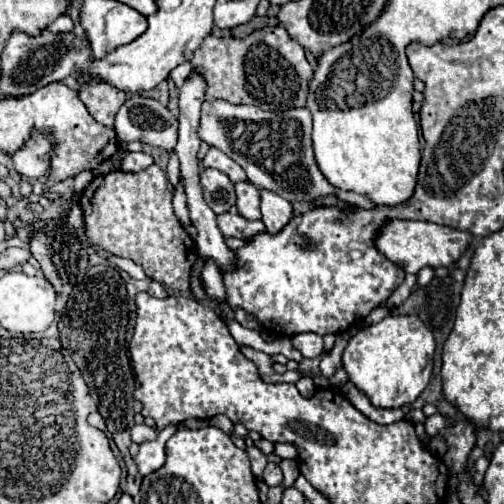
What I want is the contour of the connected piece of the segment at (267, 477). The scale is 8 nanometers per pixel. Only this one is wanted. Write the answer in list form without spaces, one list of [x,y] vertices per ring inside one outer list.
[[[268,464],[266,466],[266,470],[264,470],[264,482],[268,484],[268,486],[278,486],[280,482],[282,482],[282,470],[280,470],[280,466],[278,464]]]

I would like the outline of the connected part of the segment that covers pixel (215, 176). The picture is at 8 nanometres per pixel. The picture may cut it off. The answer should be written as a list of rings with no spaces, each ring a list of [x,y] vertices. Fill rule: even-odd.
[[[206,168],[200,174],[202,192],[206,196],[206,204],[214,214],[224,214],[236,204],[236,190],[230,178],[214,168]]]

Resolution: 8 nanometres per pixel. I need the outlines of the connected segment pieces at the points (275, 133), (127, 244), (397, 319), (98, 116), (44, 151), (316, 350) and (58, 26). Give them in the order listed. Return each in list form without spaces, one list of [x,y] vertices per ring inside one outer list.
[[[226,100],[204,102],[198,136],[210,146],[220,148],[226,156],[242,166],[248,180],[256,188],[278,192],[288,202],[300,202],[314,208],[318,196],[338,196],[344,202],[372,208],[374,204],[354,192],[332,186],[320,172],[312,152],[312,116],[308,108],[292,108],[284,112],[264,112],[258,106],[236,106]]]
[[[156,164],[140,174],[118,170],[96,176],[80,198],[88,244],[100,246],[114,256],[134,260],[144,268],[150,280],[172,290],[190,290],[190,270],[198,258],[198,250],[174,214],[172,198],[168,178]]]
[[[388,316],[350,338],[342,352],[342,368],[372,406],[402,408],[404,404],[412,404],[428,386],[434,348],[434,336],[418,316]]]
[[[106,82],[100,84],[86,84],[80,90],[80,100],[86,104],[88,112],[94,116],[96,122],[108,126],[110,130],[114,130],[114,116],[118,112],[118,108],[122,108],[122,104],[126,102],[126,94]]]
[[[34,132],[32,140],[26,144],[26,148],[18,150],[14,154],[14,168],[24,178],[40,178],[48,172],[50,162],[50,142],[42,138],[42,134]]]
[[[308,332],[308,334],[294,334],[294,336],[290,338],[290,342],[292,342],[292,346],[294,346],[304,358],[316,358],[316,356],[320,356],[320,354],[324,352],[322,336],[312,334],[312,332]]]
[[[60,16],[56,22],[48,26],[48,30],[52,32],[70,32],[72,28],[74,28],[74,20],[70,16]]]

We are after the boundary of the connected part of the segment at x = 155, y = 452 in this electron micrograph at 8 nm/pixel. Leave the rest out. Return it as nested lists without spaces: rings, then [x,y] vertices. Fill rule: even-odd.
[[[170,426],[170,428],[162,430],[156,440],[140,444],[140,452],[138,452],[138,456],[134,458],[134,462],[136,462],[136,466],[138,466],[138,470],[140,470],[142,476],[148,476],[148,474],[156,472],[158,468],[162,468],[164,458],[166,458],[164,448],[166,448],[168,438],[170,438],[174,432],[176,432],[176,428]]]

